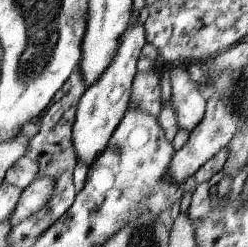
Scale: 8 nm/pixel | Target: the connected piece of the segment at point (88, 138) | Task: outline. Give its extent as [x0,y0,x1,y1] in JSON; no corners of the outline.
[72,16,147,166]

